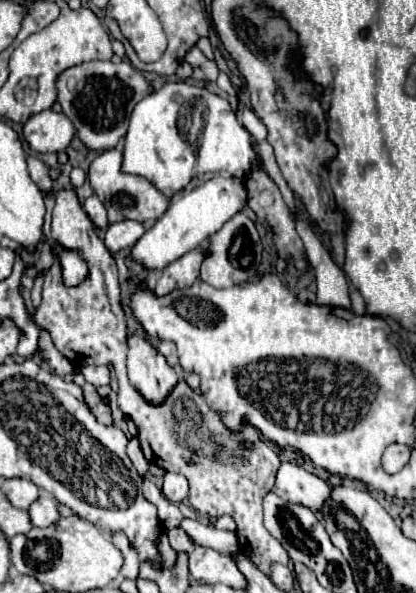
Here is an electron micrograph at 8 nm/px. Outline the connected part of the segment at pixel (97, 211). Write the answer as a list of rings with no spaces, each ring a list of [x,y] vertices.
[[[91,195],[89,199],[85,199],[83,203],[83,209],[87,213],[87,217],[91,219],[91,223],[97,227],[97,229],[107,229],[107,213],[105,213],[105,207],[103,203],[97,199],[97,195]]]

